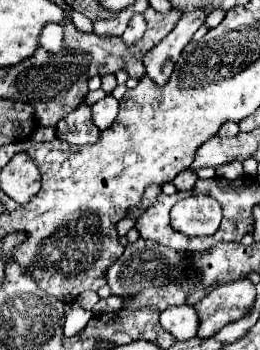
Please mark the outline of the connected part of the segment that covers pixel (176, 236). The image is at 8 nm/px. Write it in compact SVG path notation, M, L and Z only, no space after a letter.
M159 195L157 201L137 219L137 229L141 233L141 237L147 237L151 241L159 241L161 245L167 245L171 249L177 251L205 251L213 247L213 237L203 237L203 239L193 239L193 237L185 237L183 233L177 233L171 225L169 225L169 209L173 207L173 203L177 201L177 197L167 197L167 195Z

